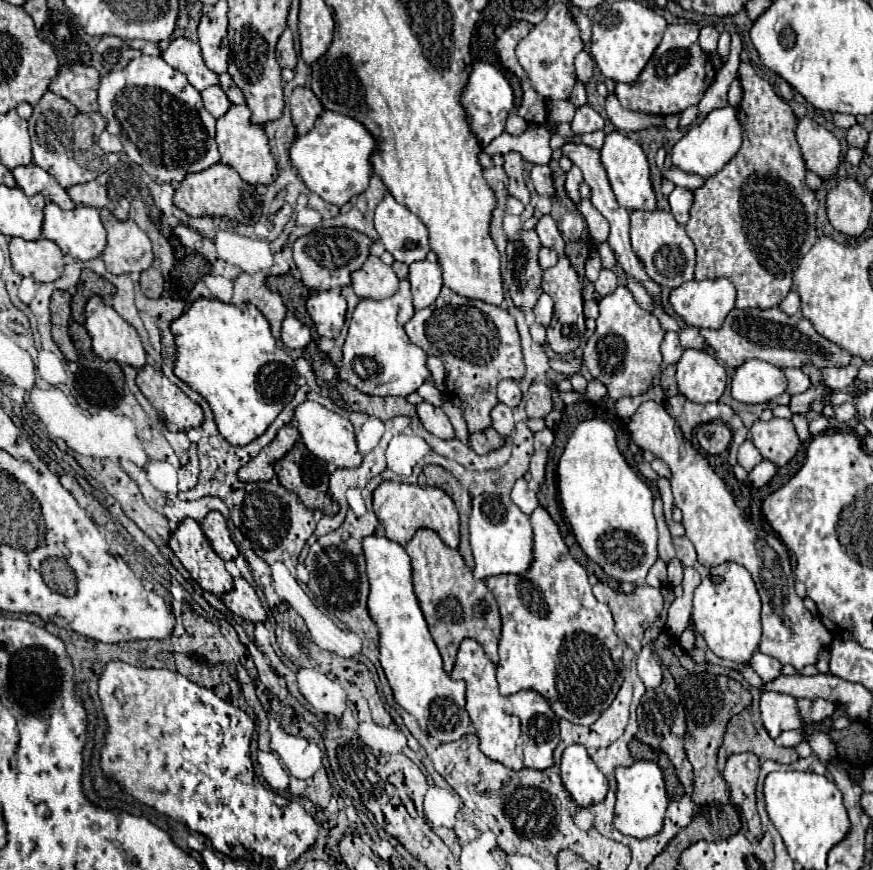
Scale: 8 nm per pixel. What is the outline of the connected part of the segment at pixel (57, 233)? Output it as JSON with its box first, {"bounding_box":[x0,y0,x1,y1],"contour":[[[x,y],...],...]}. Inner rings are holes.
{"bounding_box":[42,202,108,262],"contour":[[[48,202],[46,210],[44,210],[42,236],[52,240],[52,242],[56,242],[66,256],[82,260],[82,262],[88,262],[92,258],[102,256],[102,252],[106,248],[106,240],[108,240],[106,238],[106,228],[102,226],[102,220],[100,220],[100,214],[98,214],[96,208],[78,204],[74,210],[64,212],[56,204],[52,204],[52,202]]]}

